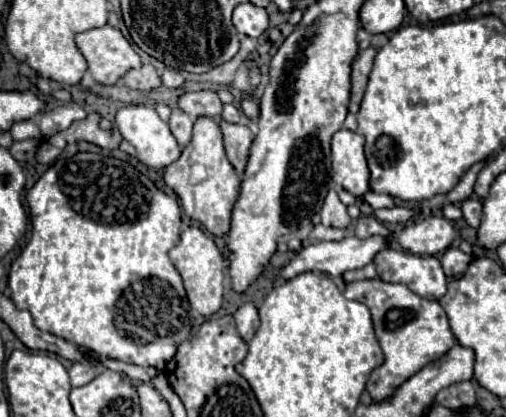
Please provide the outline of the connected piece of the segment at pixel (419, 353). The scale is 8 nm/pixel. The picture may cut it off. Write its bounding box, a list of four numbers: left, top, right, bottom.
[343,277,455,401]

